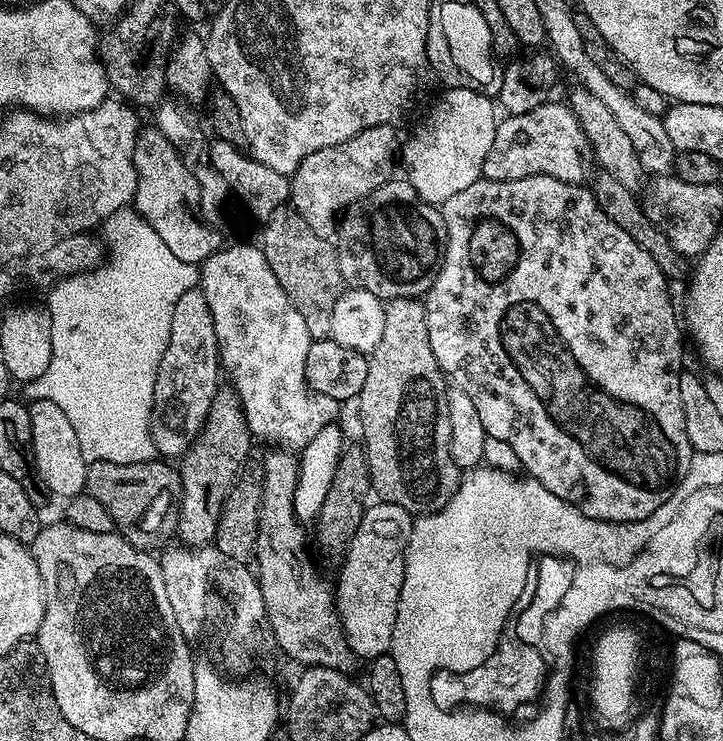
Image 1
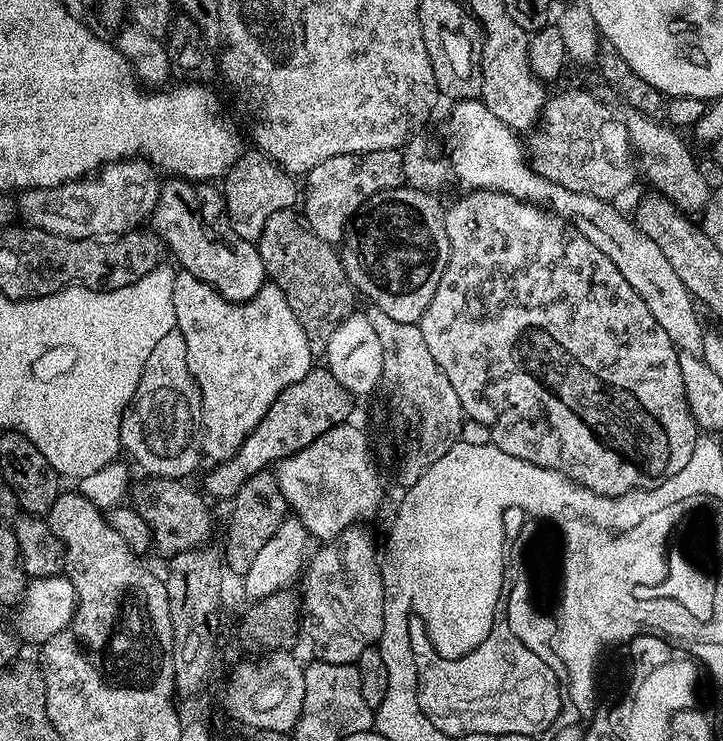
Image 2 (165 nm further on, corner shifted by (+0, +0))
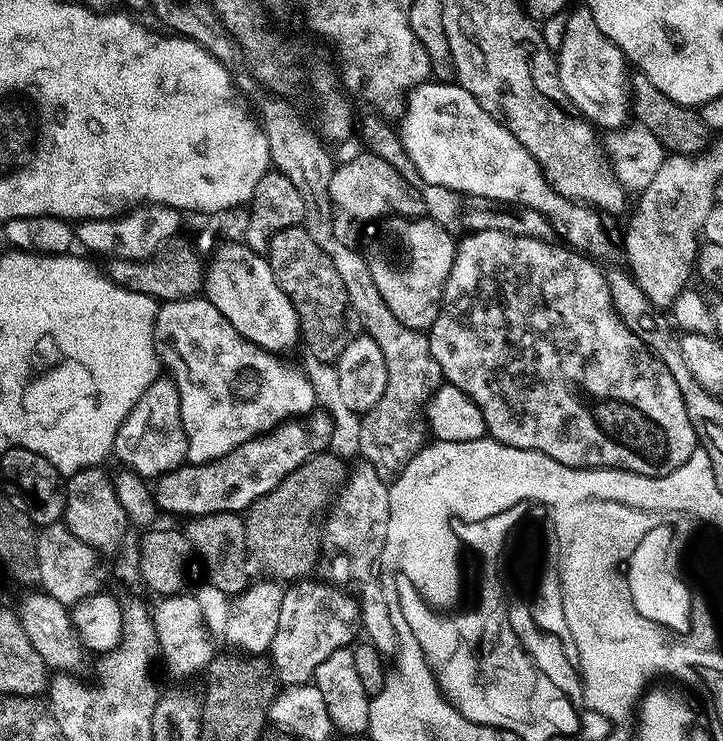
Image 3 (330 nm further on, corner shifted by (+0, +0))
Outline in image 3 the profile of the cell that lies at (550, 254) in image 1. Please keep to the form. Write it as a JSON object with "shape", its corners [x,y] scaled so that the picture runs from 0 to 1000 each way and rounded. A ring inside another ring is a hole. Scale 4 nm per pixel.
{"shape":[[[667,310],[635,320],[628,359],[617,375],[611,397],[609,422],[589,448],[595,478],[600,478],[600,489],[606,489],[610,509],[639,526],[639,532],[649,534],[656,548],[667,553],[674,587],[692,599],[748,610],[766,618],[766,623],[777,623],[790,632],[859,632],[889,642],[920,642],[938,634],[938,629],[950,623],[965,602],[961,580],[954,575],[949,547],[938,526],[938,516],[932,516],[927,499],[916,494],[911,483],[858,430],[846,413],[844,386],[835,367],[824,358],[828,355],[779,328],[757,329],[746,324],[744,318],[712,318],[710,313]]]}

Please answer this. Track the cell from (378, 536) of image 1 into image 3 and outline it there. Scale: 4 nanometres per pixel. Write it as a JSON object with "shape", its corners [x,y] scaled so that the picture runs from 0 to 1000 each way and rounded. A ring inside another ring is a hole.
{"shape":[[[422,780],[393,794],[390,823],[385,823],[385,850],[373,876],[380,916],[393,926],[427,922],[437,911],[437,900],[451,893],[462,877],[483,873],[494,862],[492,853],[495,858],[498,822],[491,808],[469,792],[458,794],[434,784]]]}

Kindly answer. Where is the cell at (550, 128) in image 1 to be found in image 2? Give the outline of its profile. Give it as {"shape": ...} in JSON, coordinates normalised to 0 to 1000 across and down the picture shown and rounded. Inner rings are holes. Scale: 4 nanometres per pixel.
{"shape":[[[775,124],[770,130],[759,128],[752,142],[752,154],[744,163],[744,171],[734,179],[736,190],[729,190],[728,200],[733,206],[733,220],[739,231],[750,240],[755,240],[761,246],[766,246],[772,251],[780,251],[783,256],[794,256],[799,262],[816,262],[822,267],[833,267],[842,273],[851,271],[851,265],[858,265],[882,239],[882,221],[877,215],[874,204],[874,193],[869,185],[869,177],[863,169],[862,161],[856,155],[851,157],[833,136],[824,130],[817,130],[813,124]]]}

